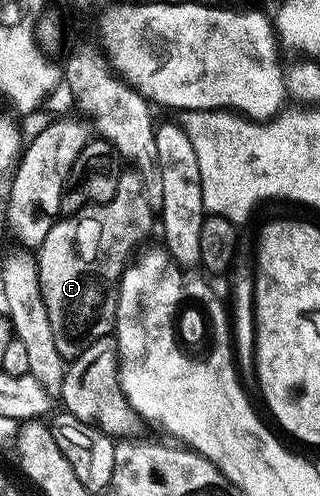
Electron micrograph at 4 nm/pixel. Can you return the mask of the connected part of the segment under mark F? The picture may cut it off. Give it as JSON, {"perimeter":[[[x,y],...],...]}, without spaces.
{"perimeter":[[[128,171],[118,173],[119,181],[113,198],[96,211],[99,212],[96,216],[80,215],[78,217],[80,220],[76,222],[72,232],[67,218],[56,220],[49,230],[49,234],[45,234],[45,238],[38,246],[41,298],[45,302],[49,322],[55,331],[55,339],[59,342],[59,353],[65,358],[76,355],[75,344],[86,346],[92,340],[102,340],[112,335],[115,326],[115,307],[119,296],[119,277],[122,276],[124,268],[128,265],[129,257],[132,255],[131,250],[150,234],[154,224],[156,227],[157,212],[149,202],[145,182],[139,171]]]}

